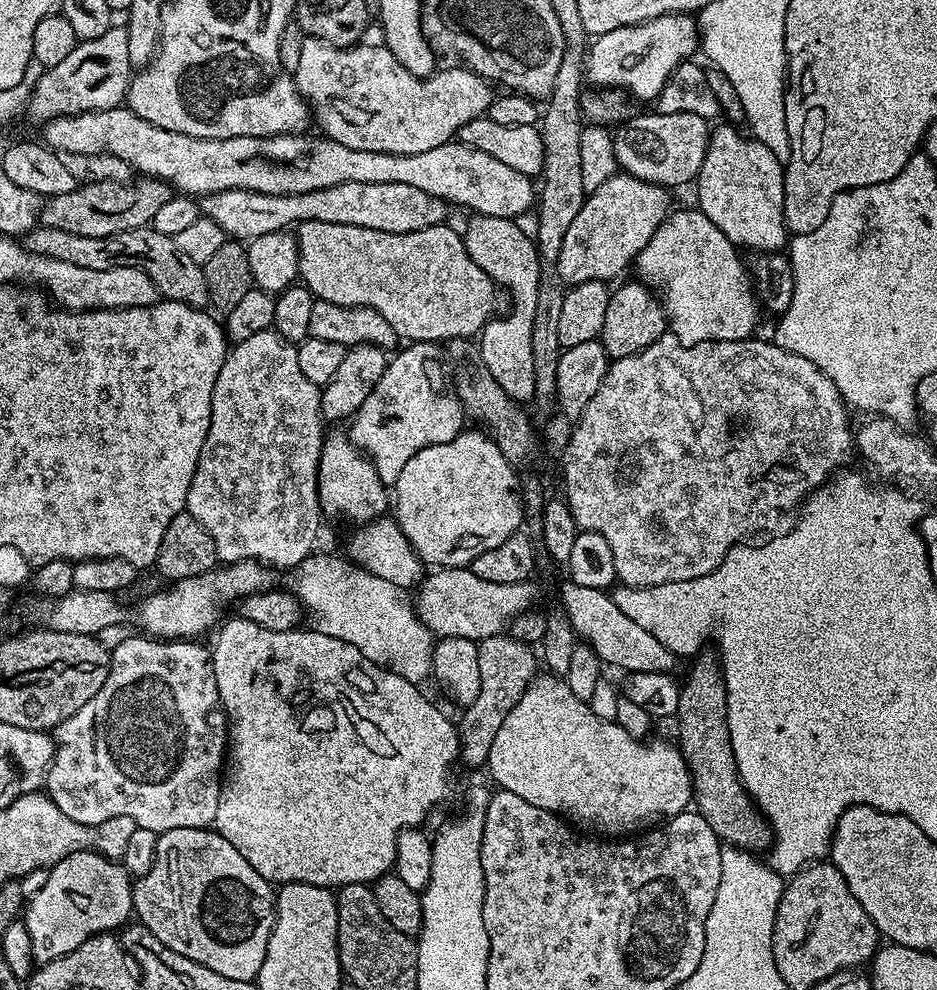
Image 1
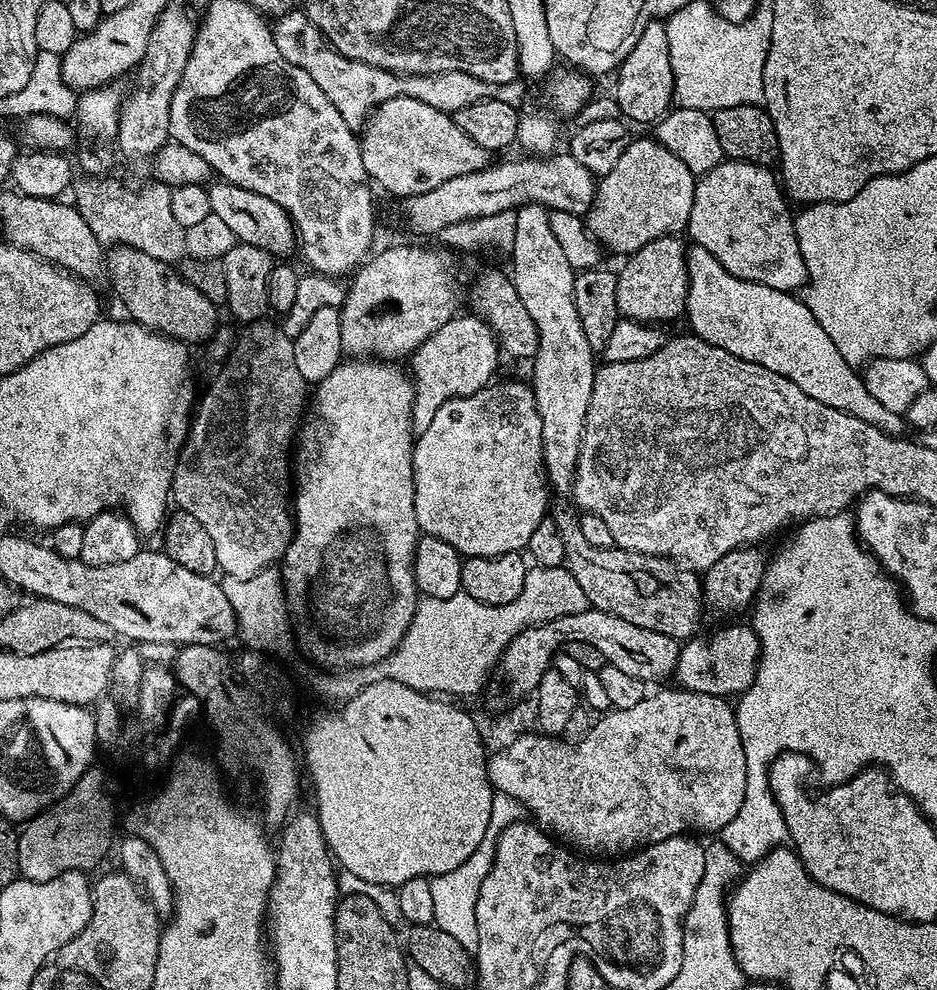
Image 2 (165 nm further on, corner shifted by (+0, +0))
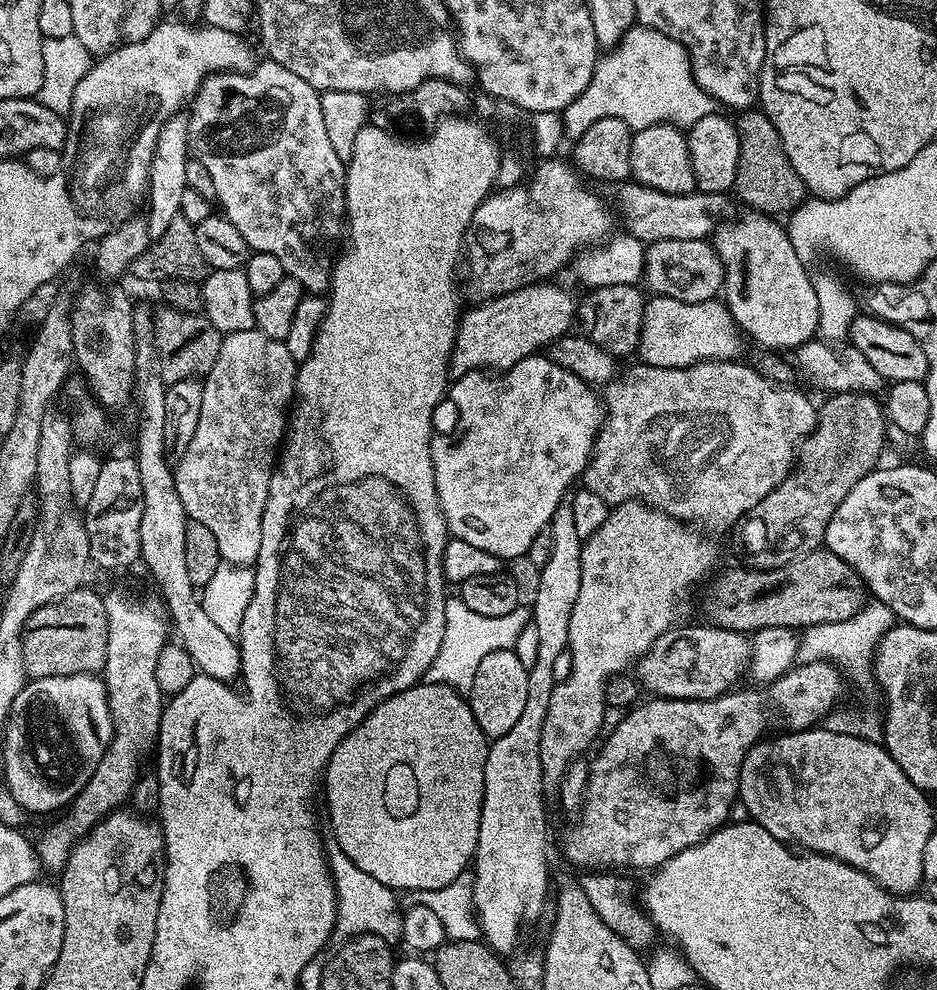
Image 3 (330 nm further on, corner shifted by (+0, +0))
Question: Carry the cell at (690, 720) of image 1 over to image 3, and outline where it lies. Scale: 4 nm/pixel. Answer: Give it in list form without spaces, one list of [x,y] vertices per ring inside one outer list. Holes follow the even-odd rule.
[[[837,392],[827,399],[824,405],[819,405],[816,429],[804,437],[788,477],[777,488],[770,490],[770,494],[766,494],[766,498],[762,498],[762,502],[758,502],[758,506],[754,506],[754,510],[750,510],[739,525],[740,544],[757,569],[786,566],[786,562],[794,562],[794,558],[821,547],[826,526],[830,526],[834,510],[842,506],[842,498],[846,498],[846,494],[850,494],[850,490],[854,490],[854,486],[858,486],[858,482],[862,482],[862,478],[866,478],[866,474],[881,463],[884,435],[890,432],[885,405],[881,401],[879,404],[877,397],[867,392]]]

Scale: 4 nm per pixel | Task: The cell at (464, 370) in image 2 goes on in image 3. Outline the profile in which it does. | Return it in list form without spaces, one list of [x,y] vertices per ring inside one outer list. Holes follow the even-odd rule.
[[[539,282],[526,285],[524,288],[514,290],[510,294],[493,296],[491,300],[477,303],[477,308],[472,308],[463,313],[460,323],[456,325],[456,345],[452,347],[452,363],[450,372],[453,377],[459,378],[467,372],[481,370],[503,370],[522,362],[522,358],[535,356],[541,350],[547,349],[562,336],[569,335],[568,328],[578,316],[577,301],[572,301],[572,296],[564,288],[559,288],[554,282]]]

